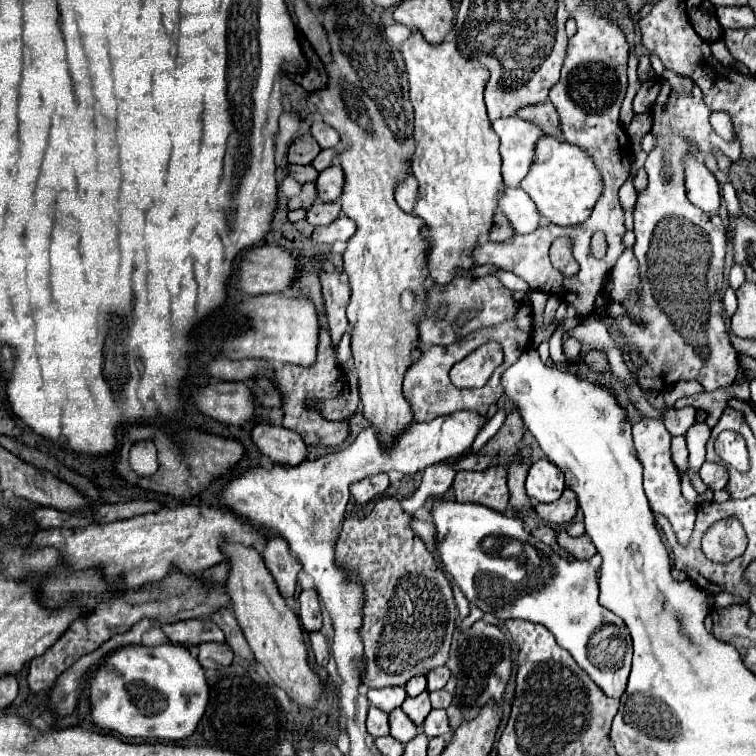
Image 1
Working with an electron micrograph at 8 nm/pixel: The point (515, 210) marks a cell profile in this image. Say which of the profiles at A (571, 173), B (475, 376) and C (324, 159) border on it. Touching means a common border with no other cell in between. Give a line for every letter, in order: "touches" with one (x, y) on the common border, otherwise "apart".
A: touches (530, 199)
B: apart
C: apart

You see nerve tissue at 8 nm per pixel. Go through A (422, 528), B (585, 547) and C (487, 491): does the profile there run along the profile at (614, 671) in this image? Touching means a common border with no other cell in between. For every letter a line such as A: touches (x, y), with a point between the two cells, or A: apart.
A: touches (434, 542)
B: touches (586, 559)
C: touches (481, 504)

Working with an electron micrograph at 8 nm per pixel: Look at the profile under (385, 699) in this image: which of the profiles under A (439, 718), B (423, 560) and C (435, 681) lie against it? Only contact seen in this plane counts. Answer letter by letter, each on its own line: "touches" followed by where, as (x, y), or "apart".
A: apart
B: touches (387, 686)
C: apart

